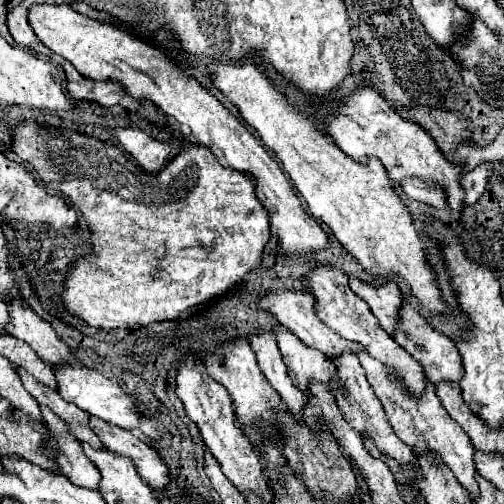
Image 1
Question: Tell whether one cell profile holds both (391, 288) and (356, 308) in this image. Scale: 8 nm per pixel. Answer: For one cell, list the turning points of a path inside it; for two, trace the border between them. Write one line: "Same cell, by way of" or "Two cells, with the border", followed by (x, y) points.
Two cells, with the border (350, 276), (349, 285), (351, 291), (369, 305), (376, 320), (379, 320), (379, 325), (381, 325), (383, 331), (386, 331), (394, 338)

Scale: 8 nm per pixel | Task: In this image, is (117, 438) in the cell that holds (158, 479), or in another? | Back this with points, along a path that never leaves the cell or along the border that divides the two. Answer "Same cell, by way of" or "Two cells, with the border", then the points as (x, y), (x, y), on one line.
Same cell, by way of (147, 459), (140, 454)

